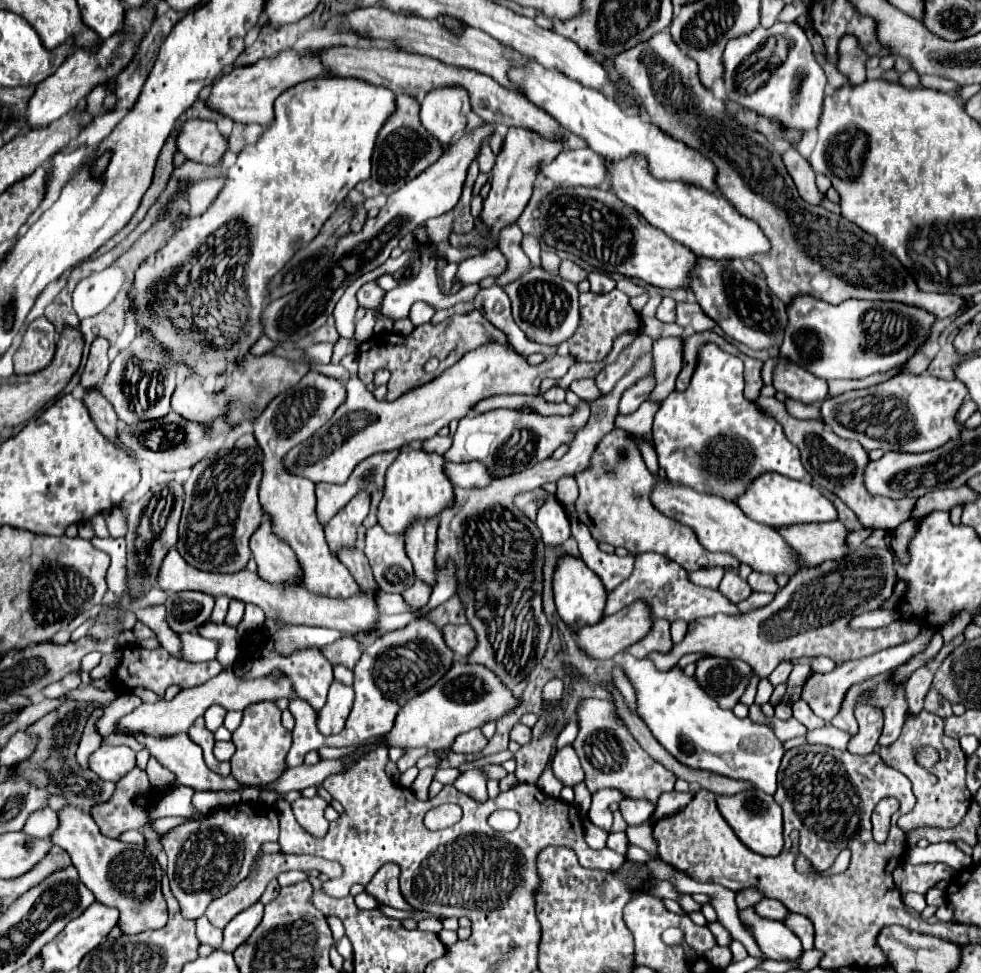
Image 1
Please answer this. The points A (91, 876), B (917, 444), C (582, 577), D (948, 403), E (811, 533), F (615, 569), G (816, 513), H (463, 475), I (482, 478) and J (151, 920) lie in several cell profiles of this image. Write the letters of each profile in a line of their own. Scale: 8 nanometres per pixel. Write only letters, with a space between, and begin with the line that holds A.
A J
B D
C
E
F
G
H I

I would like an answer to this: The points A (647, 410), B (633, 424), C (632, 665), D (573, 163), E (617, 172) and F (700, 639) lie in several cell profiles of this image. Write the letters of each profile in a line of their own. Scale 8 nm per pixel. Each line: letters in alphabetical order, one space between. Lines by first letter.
A B
C
D
E
F

